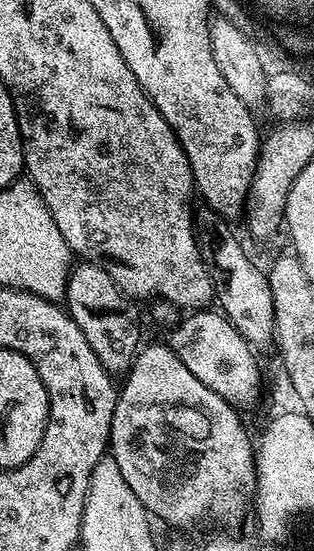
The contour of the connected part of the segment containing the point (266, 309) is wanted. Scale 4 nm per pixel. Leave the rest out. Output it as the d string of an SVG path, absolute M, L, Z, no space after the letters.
M201 205L194 210L193 221L199 232L199 242L202 246L201 258L206 264L211 265L214 272L221 275L229 275L225 279L225 288L220 288L220 310L226 319L235 325L235 329L254 348L260 349L264 343L274 342L273 326L275 325L275 313L271 301L269 281L264 270L261 271L245 256L239 240L233 236L233 231L228 227L226 216L208 205Z

